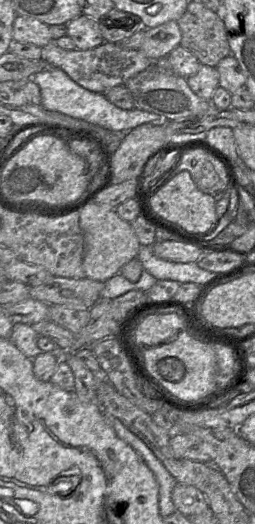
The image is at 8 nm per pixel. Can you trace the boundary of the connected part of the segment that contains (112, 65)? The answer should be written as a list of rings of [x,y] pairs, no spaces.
[[[52,40],[42,47],[42,60],[62,69],[77,84],[95,93],[104,93],[115,86],[125,85],[127,80],[154,63],[138,49],[126,49],[117,43],[106,41],[88,50],[64,50],[56,45],[55,40]]]

